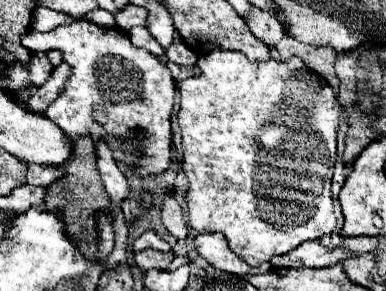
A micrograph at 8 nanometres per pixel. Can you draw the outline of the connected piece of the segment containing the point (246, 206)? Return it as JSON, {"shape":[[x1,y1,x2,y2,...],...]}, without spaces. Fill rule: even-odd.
{"shape":[[213,49,207,55,197,59,197,67,201,69,199,77,189,77,181,81,181,109,179,109,179,127,181,127,181,145,183,145,183,171,189,177,189,189,185,193,185,205,189,215,189,225,197,233,219,231,227,237,231,249,241,255,247,265,259,267,275,255,285,255,295,249,299,243,307,239,321,239,325,233,335,231,335,215,333,215,333,197,331,197,331,177,337,159,337,131,341,127,341,103,339,95,331,85,325,83,315,71,311,71,301,57,291,57,289,61,249,61,239,51]]}

